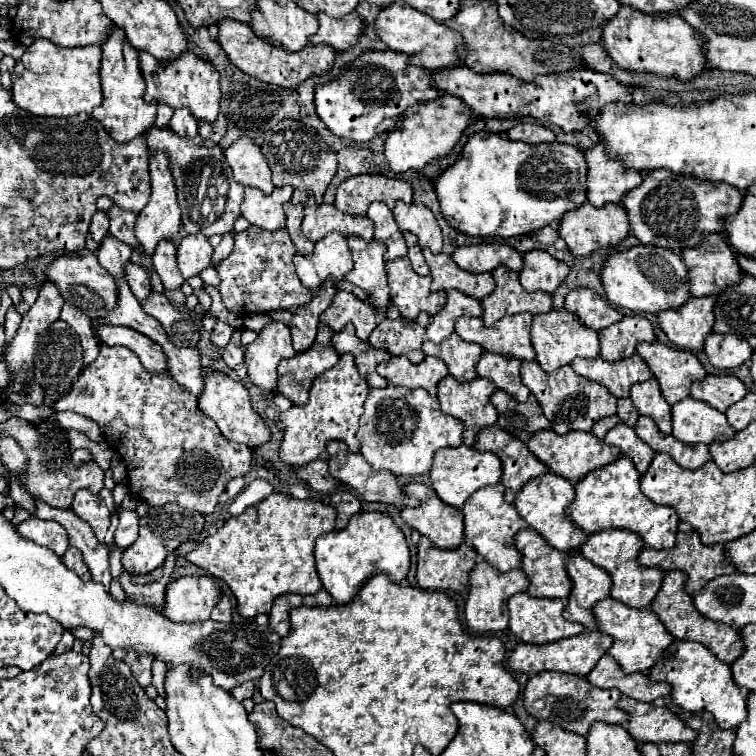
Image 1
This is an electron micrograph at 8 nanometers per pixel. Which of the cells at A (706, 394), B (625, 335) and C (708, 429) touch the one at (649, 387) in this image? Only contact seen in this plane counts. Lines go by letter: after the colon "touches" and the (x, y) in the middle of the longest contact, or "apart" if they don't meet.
A: apart
B: apart
C: touches (671, 419)

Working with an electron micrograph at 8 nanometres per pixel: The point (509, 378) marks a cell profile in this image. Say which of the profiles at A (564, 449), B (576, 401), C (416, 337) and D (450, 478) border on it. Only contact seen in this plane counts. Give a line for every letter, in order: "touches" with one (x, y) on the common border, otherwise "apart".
A: apart
B: touches (521, 380)
C: apart
D: apart

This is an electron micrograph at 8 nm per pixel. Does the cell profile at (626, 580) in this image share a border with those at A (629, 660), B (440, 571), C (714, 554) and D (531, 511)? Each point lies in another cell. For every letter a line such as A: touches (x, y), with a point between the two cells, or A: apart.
A: touches (628, 605)
B: apart
C: touches (644, 565)
D: touches (583, 542)

